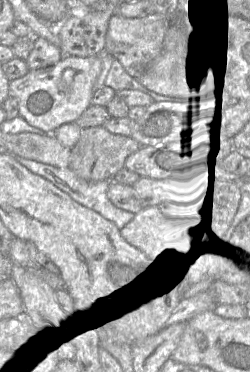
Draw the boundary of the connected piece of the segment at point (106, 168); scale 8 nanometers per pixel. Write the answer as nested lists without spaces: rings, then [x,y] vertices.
[[[105,124],[83,128],[78,143],[72,148],[71,166],[84,179],[111,180],[126,164],[129,164],[131,155],[145,142],[138,132],[113,133],[105,127]]]

